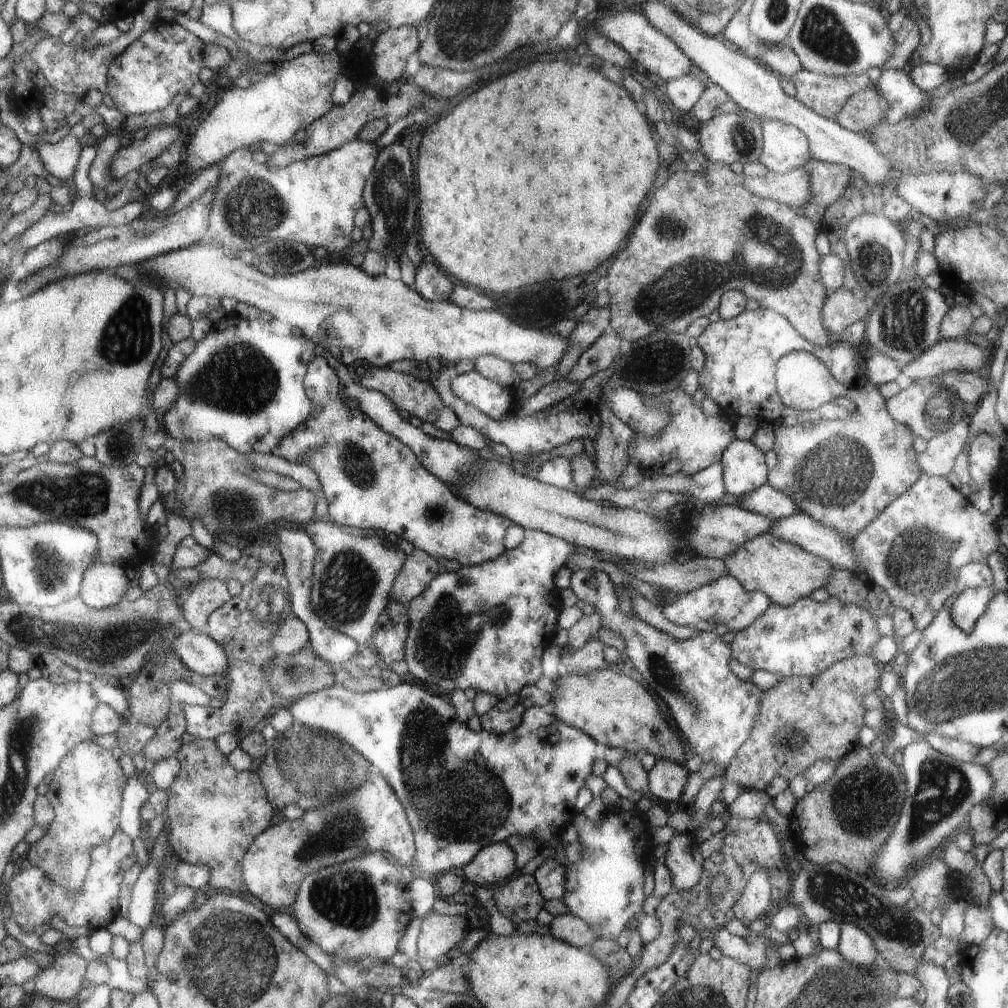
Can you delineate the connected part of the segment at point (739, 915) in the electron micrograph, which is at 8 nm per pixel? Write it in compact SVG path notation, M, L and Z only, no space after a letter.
M755 870L743 887L739 898L731 906L734 917L748 927L755 918L762 916L770 906L769 875L765 870Z

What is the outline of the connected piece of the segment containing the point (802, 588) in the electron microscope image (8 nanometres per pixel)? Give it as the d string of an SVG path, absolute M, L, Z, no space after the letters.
M763 534L748 538L737 550L722 560L726 574L733 576L747 591L761 591L771 604L789 606L800 598L808 597L813 590L823 588L827 576L833 572L831 564L803 548L773 536Z

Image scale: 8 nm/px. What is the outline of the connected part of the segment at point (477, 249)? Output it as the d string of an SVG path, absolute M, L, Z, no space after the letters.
M543 60L543 62L529 62L525 66L519 66L511 70L509 74L503 74L475 92L461 100L447 116L443 116L439 122L429 126L425 132L423 144L421 144L421 156L417 160L417 174L419 174L419 198L421 198L421 234L423 244L427 250L435 256L439 266L449 272L451 276L459 278L461 282L467 282L471 286L477 286L479 290L487 292L499 292L505 294L509 290L535 284L549 278L567 278L575 272L589 272L597 268L605 258L609 258L619 242L629 234L629 230L635 224L639 206L655 180L655 168L657 168L657 152L649 134L647 120L643 114L631 106L631 98L625 94L623 88L611 84L597 72L569 64L569 62L555 62L555 60Z

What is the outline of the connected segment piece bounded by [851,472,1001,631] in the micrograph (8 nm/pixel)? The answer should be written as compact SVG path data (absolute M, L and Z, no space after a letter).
M920 472L917 480L907 487L907 490L903 491L883 512L879 512L879 516L875 516L855 538L853 538L851 544L851 550L853 550L853 556L855 556L855 566L857 566L857 571L863 571L863 574L867 575L867 578L871 578L871 582L875 586L879 586L881 590L884 590L889 597L890 603L895 606L895 608L900 608L906 610L913 618L913 624L915 624L916 630L923 630L933 618L935 614L939 612L939 608L947 597L951 594L951 591L955 586L955 574L959 572L961 566L973 562L973 564L985 564L987 558L991 556L995 551L1001 548L998 532L992 527L993 516L991 514L982 513L975 510L973 506L968 502L967 498L961 496L959 491L951 486L942 476L929 476L925 472Z

